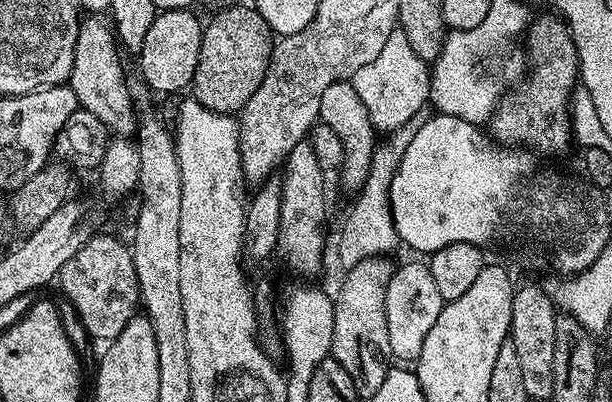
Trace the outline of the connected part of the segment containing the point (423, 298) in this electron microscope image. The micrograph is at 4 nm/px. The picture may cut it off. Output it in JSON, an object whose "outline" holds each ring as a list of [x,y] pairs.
{"outline":[[[427,263],[404,264],[393,271],[386,286],[386,331],[390,333],[390,350],[393,357],[400,362],[415,362],[422,354],[422,342],[426,334],[438,322],[445,306],[442,294],[434,286]]]}

